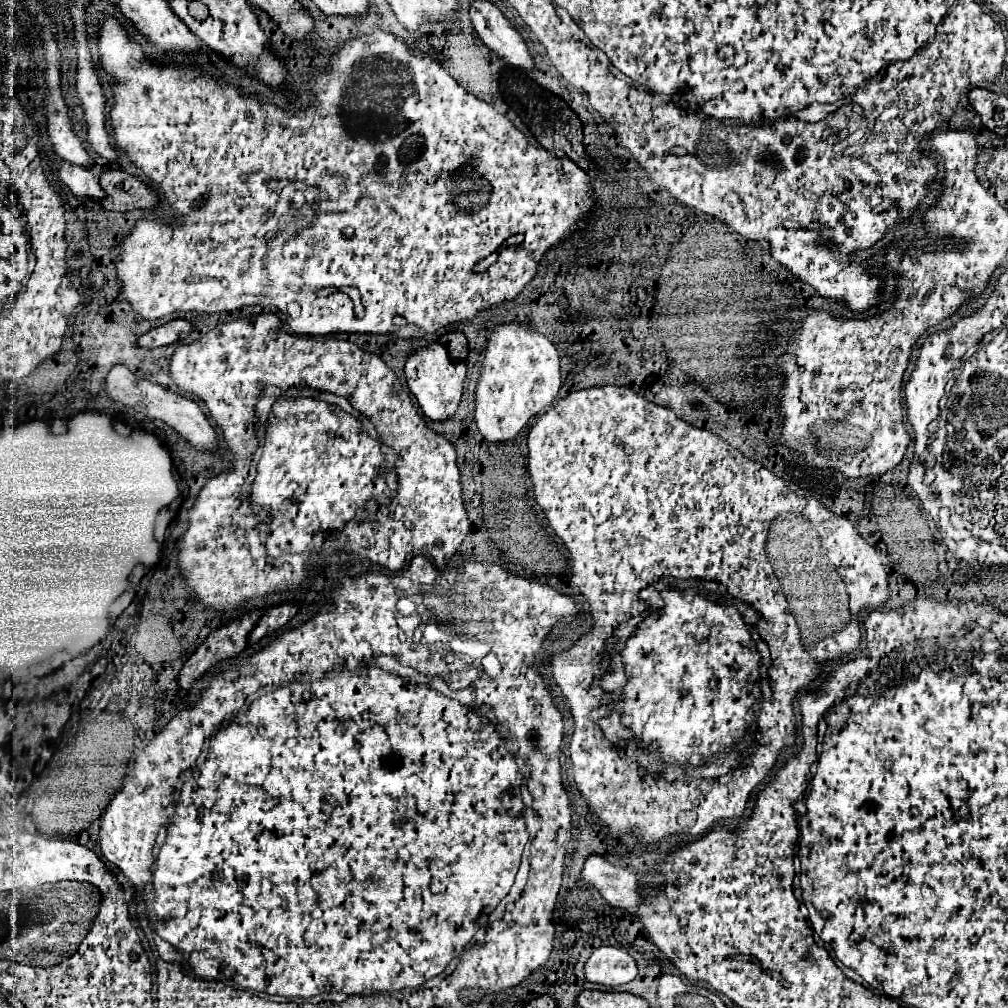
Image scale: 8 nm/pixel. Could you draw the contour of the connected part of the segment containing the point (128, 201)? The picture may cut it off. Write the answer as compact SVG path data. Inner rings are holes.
M105 170L101 174L101 188L105 190L105 198L99 204L105 210L121 212L121 210L139 210L139 208L153 208L157 196L145 184L141 184L135 176L123 170Z

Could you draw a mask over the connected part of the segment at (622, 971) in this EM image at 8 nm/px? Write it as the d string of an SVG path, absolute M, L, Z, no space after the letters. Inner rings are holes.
M615 946L595 948L583 970L589 982L605 984L609 988L627 984L637 976L635 960L625 950Z

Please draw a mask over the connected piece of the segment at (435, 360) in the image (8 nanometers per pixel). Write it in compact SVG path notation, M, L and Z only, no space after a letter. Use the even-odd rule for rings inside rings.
M429 342L427 346L417 348L407 356L405 378L407 378L409 390L417 398L423 414L429 416L431 420L443 420L443 418L449 418L459 406L463 378L465 378L465 362L451 360L445 346L441 346L437 342Z

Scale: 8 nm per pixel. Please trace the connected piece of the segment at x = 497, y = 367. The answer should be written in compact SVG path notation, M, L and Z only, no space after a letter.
M523 322L495 324L475 390L475 424L479 432L491 444L515 438L537 412L551 406L559 386L559 354L549 338Z

